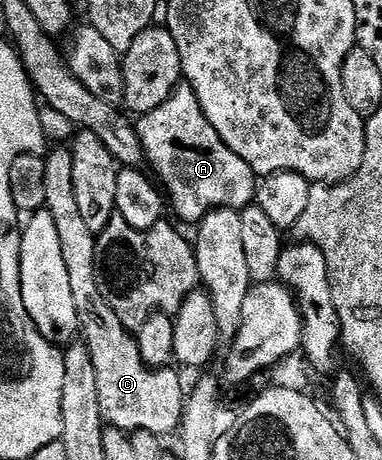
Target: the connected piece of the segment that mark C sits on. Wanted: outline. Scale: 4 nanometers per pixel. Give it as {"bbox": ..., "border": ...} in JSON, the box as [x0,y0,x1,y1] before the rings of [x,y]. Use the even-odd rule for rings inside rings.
{"bbox":[43,145,186,437],"border":[[[64,145],[57,146],[52,150],[47,152],[44,159],[45,199],[43,206],[53,218],[61,242],[62,258],[66,263],[66,273],[70,279],[70,293],[74,295],[74,309],[78,309],[79,334],[82,336],[84,347],[88,350],[90,361],[94,365],[94,381],[98,383],[100,416],[107,426],[116,427],[125,433],[149,431],[151,435],[167,437],[171,431],[173,434],[179,428],[184,413],[186,387],[184,389],[183,385],[180,384],[179,373],[181,374],[181,372],[179,370],[176,370],[177,372],[172,371],[173,369],[147,367],[138,353],[135,334],[125,329],[122,321],[118,321],[114,309],[110,309],[110,305],[106,305],[102,293],[98,293],[98,285],[96,284],[96,235],[86,229],[85,221],[81,218],[81,212],[78,210],[77,198],[74,197],[71,153],[69,148]]]}

